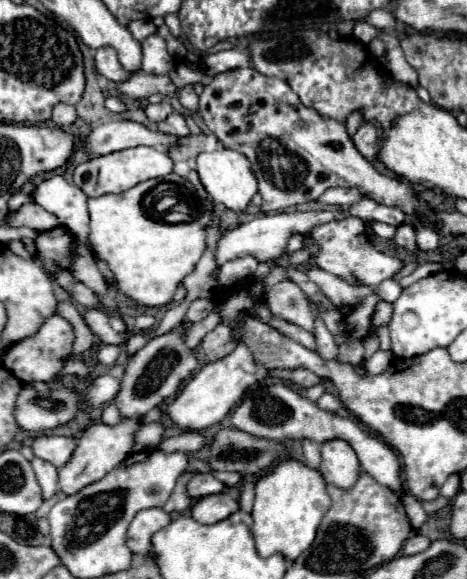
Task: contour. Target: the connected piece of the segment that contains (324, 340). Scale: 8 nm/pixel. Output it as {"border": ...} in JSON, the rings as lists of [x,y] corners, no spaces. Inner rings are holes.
{"border":[[[316,316],[314,320],[314,338],[316,338],[316,352],[324,360],[334,360],[338,354],[338,346],[334,344],[334,338],[328,332],[328,328],[324,326],[324,322],[320,320],[320,316]]]}

